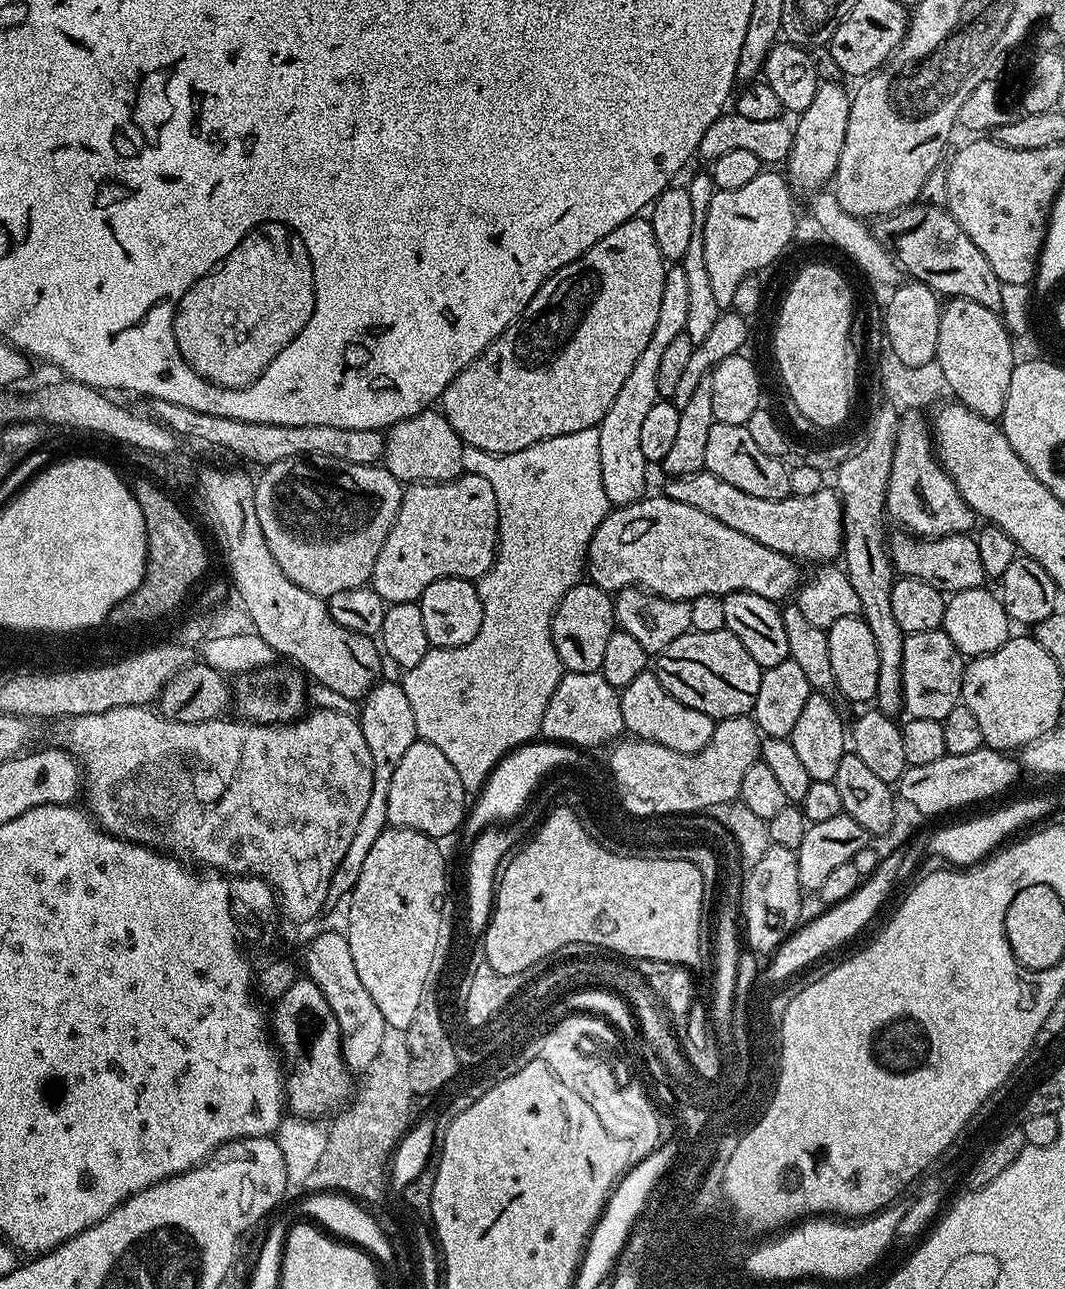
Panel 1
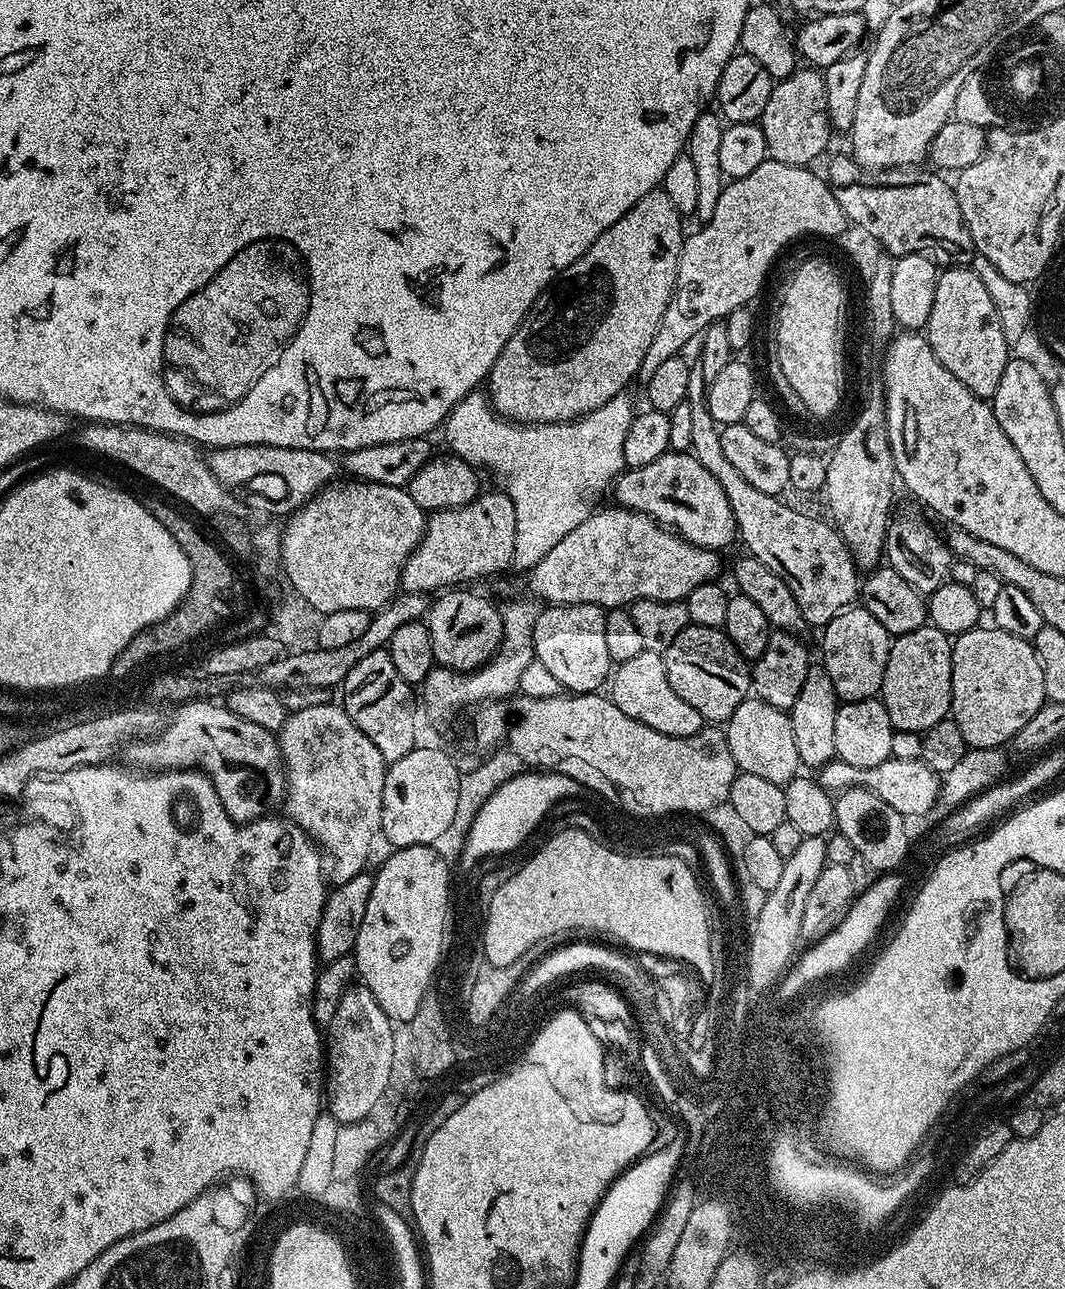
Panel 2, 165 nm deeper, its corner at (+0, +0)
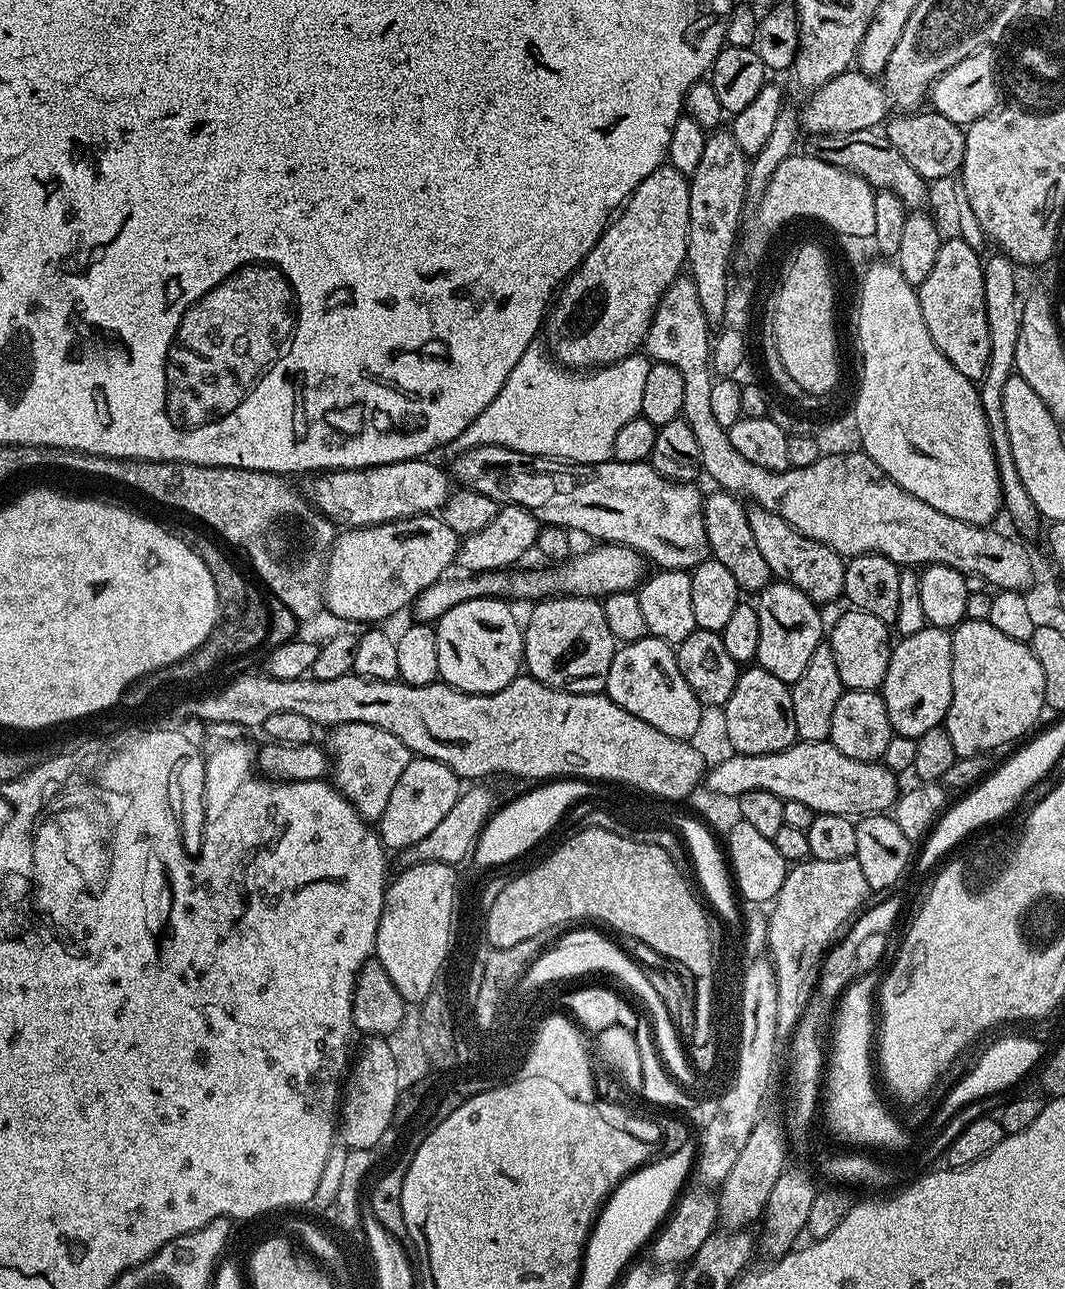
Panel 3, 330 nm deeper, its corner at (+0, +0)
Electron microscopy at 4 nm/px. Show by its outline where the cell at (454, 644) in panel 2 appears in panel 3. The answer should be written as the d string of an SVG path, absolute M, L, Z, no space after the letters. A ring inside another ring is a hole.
M490 596L478 598L474 601L464 601L442 614L440 620L434 624L438 638L438 670L439 679L457 688L460 692L473 692L474 694L490 694L506 687L511 680L521 675L522 665L525 663L524 634L525 629L516 621L512 613L513 605L504 598Z

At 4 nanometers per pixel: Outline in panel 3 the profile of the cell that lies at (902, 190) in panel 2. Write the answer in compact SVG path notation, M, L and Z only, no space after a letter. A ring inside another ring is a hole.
M870 128L853 132L816 134L809 139L812 141L809 142L806 152L809 156L816 156L819 160L858 173L866 183L872 185L873 189L892 191L909 209L919 209L923 205L920 203L928 196L929 185L918 174L918 170L914 170L914 166L910 166L910 162L906 162L906 158L898 154L898 150L894 150L884 142L875 144L874 141L868 140L871 136L874 136L874 132Z

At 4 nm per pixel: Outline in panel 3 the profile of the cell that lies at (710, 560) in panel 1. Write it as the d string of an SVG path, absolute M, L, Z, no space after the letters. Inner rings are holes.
M597 543L596 548L584 552L581 556L573 555L563 561L564 568L532 568L529 572L512 570L507 574L495 572L480 572L464 574L462 578L446 576L436 583L432 583L412 603L413 616L419 623L436 623L442 614L464 601L474 601L478 598L490 596L493 598L507 598L509 601L532 600L539 602L554 596L591 596L603 598L612 592L631 592L645 579L646 561L633 548L621 544Z

